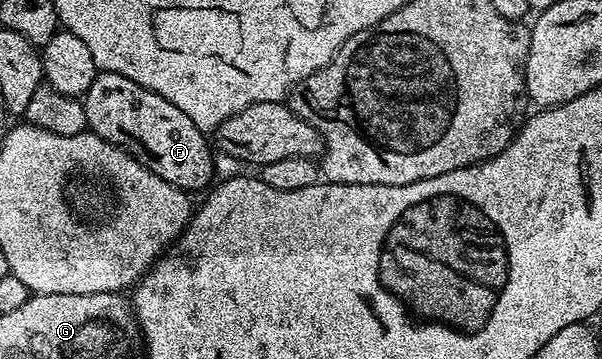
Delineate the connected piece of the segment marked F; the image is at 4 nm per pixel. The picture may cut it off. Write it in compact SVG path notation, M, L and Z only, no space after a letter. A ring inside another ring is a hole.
M101 71L82 96L82 102L88 130L93 135L128 151L138 162L162 177L162 181L189 193L203 192L213 182L214 151L209 136L194 125L188 111L178 109L178 105L170 105L166 97L158 97L158 93L142 89L142 85L134 85L134 81L130 81L130 77L122 77L122 73Z

